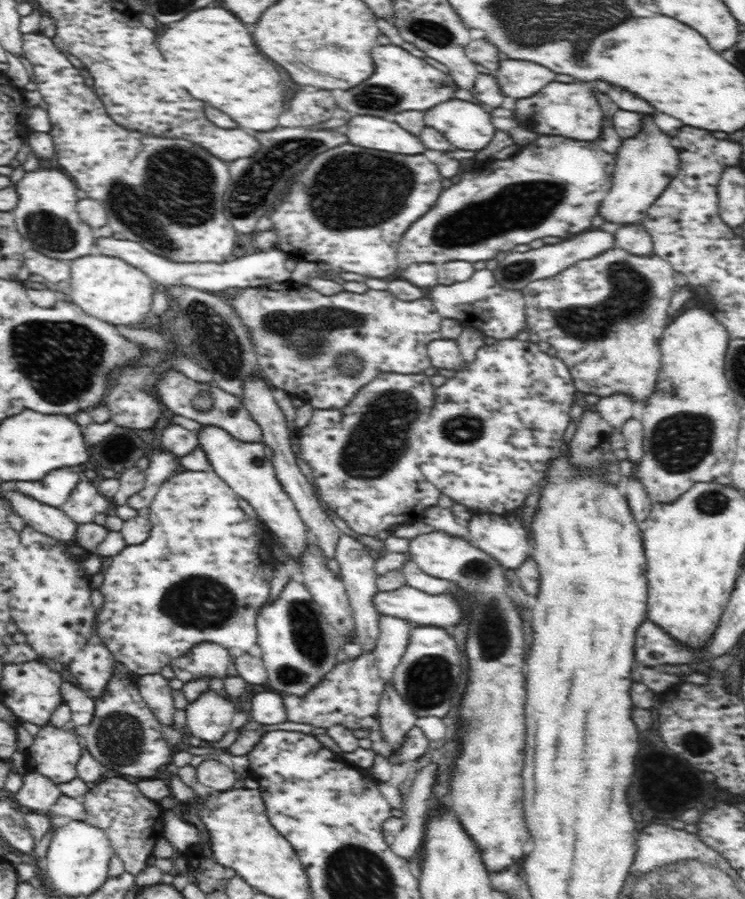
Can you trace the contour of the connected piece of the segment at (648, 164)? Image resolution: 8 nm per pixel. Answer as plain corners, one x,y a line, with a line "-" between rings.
648,118
644,120
644,128
638,136
624,140
624,144
615,152
615,166
612,184
607,195
600,204
600,216
606,222
615,224
635,224
647,216
647,210
652,203
664,192
669,181
676,176
680,160
676,160
676,150
668,144
668,136
658,132
656,124

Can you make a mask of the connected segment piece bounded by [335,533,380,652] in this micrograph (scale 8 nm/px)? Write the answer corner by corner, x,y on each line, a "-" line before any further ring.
341,534
336,546
336,562
340,565
338,577
344,583
349,604
355,616
355,627
357,630
356,642
360,644
362,650
370,652
376,644
379,636
379,616
378,609
375,608
373,598
376,596
379,588
376,586
376,572
374,571
376,558
372,557
364,545
353,539
351,536

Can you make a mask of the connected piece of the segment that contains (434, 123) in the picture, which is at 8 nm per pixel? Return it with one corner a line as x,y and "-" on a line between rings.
452,98
423,114
426,126
436,128
454,148
480,151
495,135
489,111
469,101

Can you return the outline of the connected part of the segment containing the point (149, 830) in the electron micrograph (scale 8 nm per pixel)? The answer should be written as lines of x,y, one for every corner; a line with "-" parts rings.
120,776
108,778
103,782
91,785
91,789
81,798
86,808
88,825
104,832
112,844
114,853
122,859
125,871
130,875
138,875
146,866
146,860
164,834
162,812
138,790
134,781
128,782

